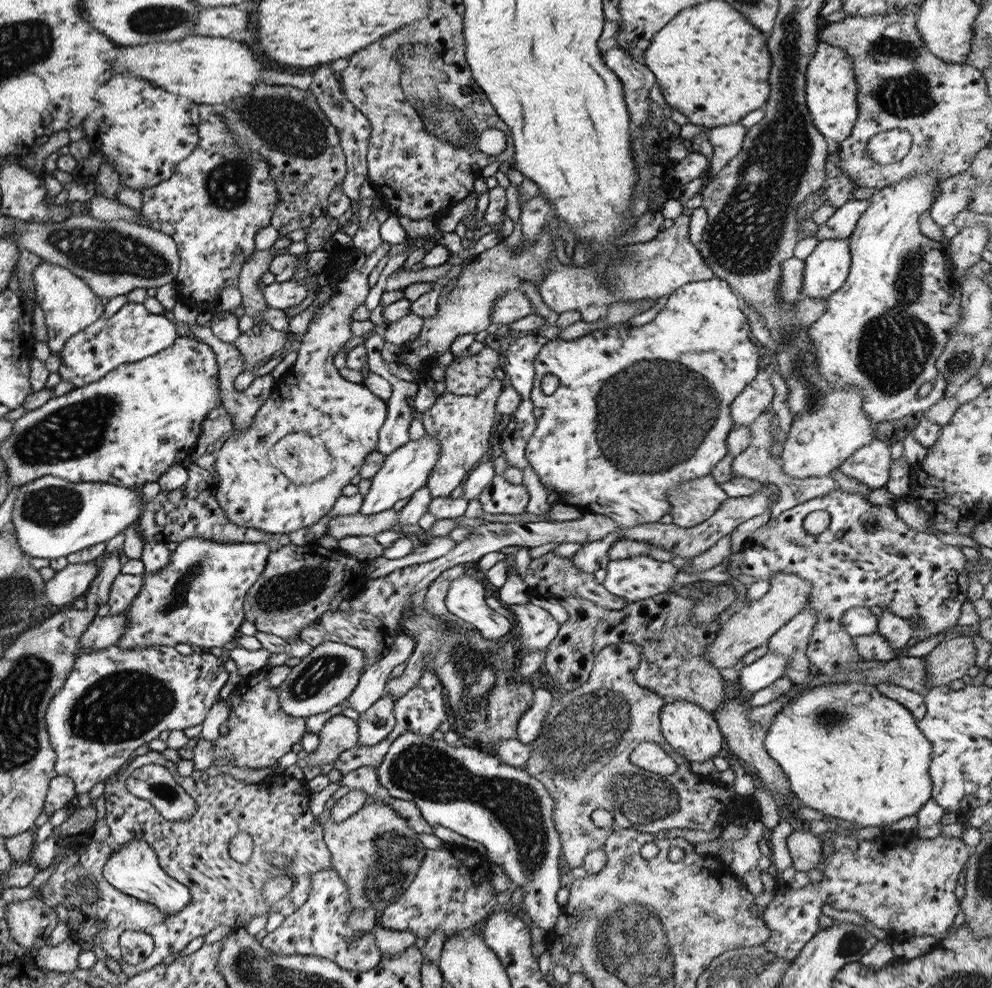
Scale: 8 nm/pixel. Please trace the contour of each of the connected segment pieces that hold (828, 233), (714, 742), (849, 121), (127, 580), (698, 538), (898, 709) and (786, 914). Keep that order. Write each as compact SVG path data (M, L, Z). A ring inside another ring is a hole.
M850 199L825 224L818 226L818 230L813 234L814 238L848 239L866 210L868 210L867 199Z
M668 699L664 710L660 712L661 731L666 742L688 762L704 762L704 760L714 759L722 748L724 735L720 732L716 719L710 716L704 708L692 704L692 702L682 702L682 700Z
M824 41L817 43L817 51L807 66L806 106L813 125L829 144L844 142L857 120L856 78L852 72L853 60L846 50Z
M120 574L114 578L106 603L110 607L110 615L128 610L134 603L136 595L142 591L142 578L143 576L132 576L132 574Z
M763 486L756 494L752 496L730 498L728 497L720 508L715 510L715 513L708 517L704 522L696 526L682 528L676 526L674 523L662 524L659 521L647 522L624 529L621 532L621 538L631 538L632 540L640 540L642 542L649 542L652 546L664 548L672 552L673 556L694 559L709 548L712 548L726 534L730 534L736 530L736 527L742 522L746 522L749 518L760 516L766 510L769 510L770 499L768 497L768 487Z
M826 683L820 686L810 687L798 693L798 696L782 708L780 714L773 717L773 721L767 730L764 739L764 748L768 754L783 768L788 777L790 788L799 800L799 804L814 808L825 815L841 818L846 822L856 822L862 826L881 826L892 824L912 814L917 814L920 807L928 802L931 797L933 782L929 775L929 766L932 755L931 742L918 728L917 720L902 704L884 696L875 686L864 683Z
M916 827L904 833L897 833L890 830L882 829L881 834L878 835L873 841L862 841L857 838L852 839L852 837L847 837L845 833L840 831L838 835L832 841L832 847L829 853L830 863L825 866L823 872L824 879L822 881L809 885L806 885L800 889L790 889L785 894L779 894L774 897L774 899L767 905L767 907L763 908L763 919L769 928L769 939L762 944L763 947L766 947L769 951L777 954L777 957L785 958L790 964L792 961L795 961L795 958L799 955L799 952L803 950L805 944L811 939L811 936L814 936L814 933L819 929L818 927L818 916L822 913L822 906L824 904L831 904L832 908L836 908L836 910L853 910L858 912L866 918L866 920L870 921L874 927L878 927L888 932L896 935L896 939L900 941L907 940L912 936L924 936L924 934L930 936L940 937L945 934L954 924L954 917L958 912L960 912L961 906L959 903L954 890L956 890L956 884L958 884L958 876L960 876L960 872L962 872L962 868L966 862L969 861L968 857L968 846L964 843L962 838L952 838L946 837L945 835L939 835L936 838L920 838L918 835L918 830Z

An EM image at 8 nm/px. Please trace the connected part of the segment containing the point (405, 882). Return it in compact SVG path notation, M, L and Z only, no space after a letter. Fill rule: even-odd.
M384 801L365 804L356 814L342 822L334 822L330 817L322 823L323 840L331 854L332 869L336 869L349 888L349 901L354 909L374 908L378 914L396 902L404 894L408 885L415 879L417 870L424 860L427 848L417 840L411 826Z

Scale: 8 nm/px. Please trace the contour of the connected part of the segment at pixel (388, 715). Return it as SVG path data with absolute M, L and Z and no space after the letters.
M384 694L376 704L362 713L358 721L359 739L356 747L367 747L382 742L395 727L395 702Z

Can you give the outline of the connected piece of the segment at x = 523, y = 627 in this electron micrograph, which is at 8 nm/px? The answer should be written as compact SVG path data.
M531 603L510 604L506 607L515 617L515 623L518 623L520 626L521 648L526 651L544 651L546 656L550 642L554 640L559 632L560 626L558 626L558 622L552 618L552 615L549 612L540 609L540 606L534 606L534 604Z

